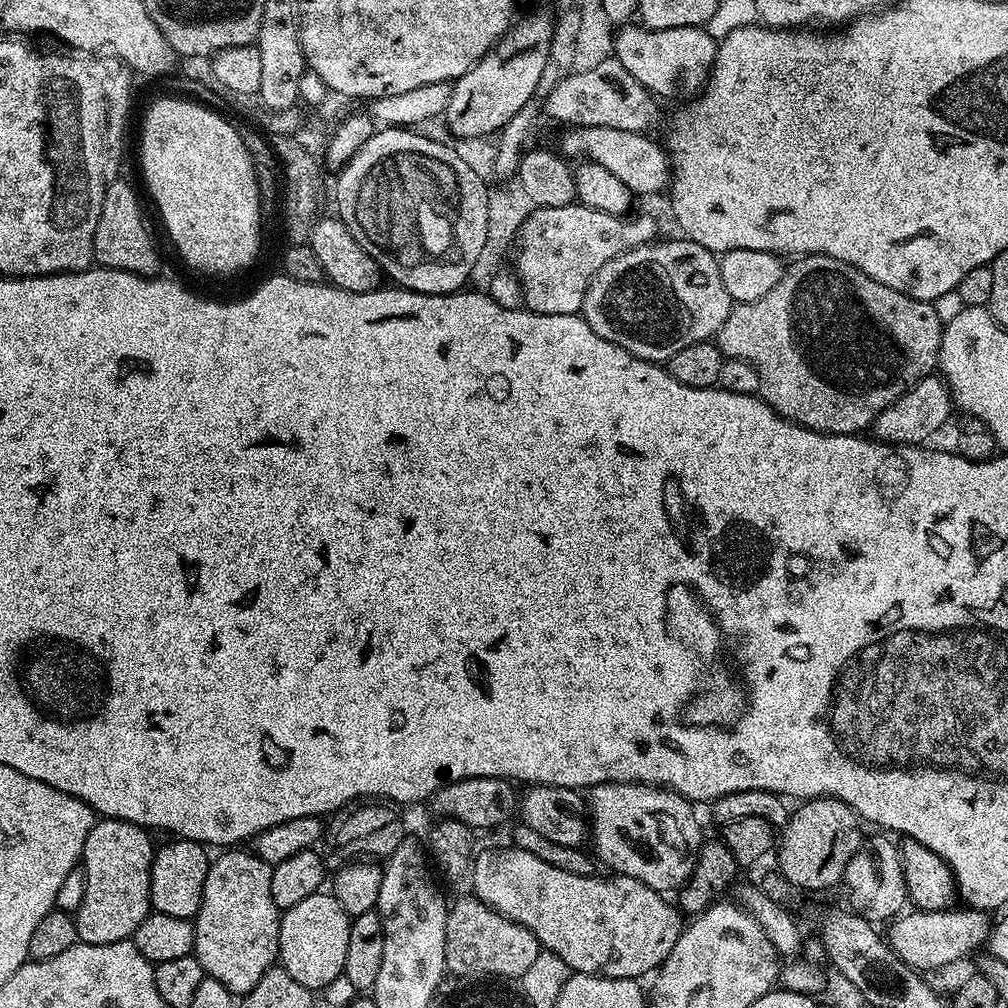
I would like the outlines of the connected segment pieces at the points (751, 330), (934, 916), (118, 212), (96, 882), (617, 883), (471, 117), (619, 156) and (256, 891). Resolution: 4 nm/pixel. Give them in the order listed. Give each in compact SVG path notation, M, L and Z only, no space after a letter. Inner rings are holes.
M808 254L787 265L784 276L778 282L778 286L774 286L774 290L770 290L770 294L762 294L762 298L758 298L758 302L736 304L730 310L726 322L722 322L719 332L714 337L714 343L727 359L745 360L758 370L758 382L760 383L758 395L783 420L788 420L792 424L800 424L815 432L828 432L831 436L850 436L863 433L865 431L863 428L871 429L875 425L878 414L882 414L882 410L886 410L886 406L890 406L895 400L902 398L902 394L909 392L918 381L933 375L940 359L940 343L944 333L942 316L940 320L936 308L935 303L915 300L890 286L882 286L882 282L874 282L874 278L870 278L870 274L862 274L862 270L858 270L846 262L823 254Z
M951 908L946 911L922 911L912 910L898 916L890 925L886 940L897 957L902 959L906 965L919 971L938 970L944 968L974 951L978 946L983 947L987 941L994 923L991 913L978 911L976 909Z
M117 178L108 185L102 198L102 214L94 230L95 263L102 268L113 268L123 272L133 272L139 276L155 277L160 268L160 256L156 253L156 244L152 241L152 232L144 221L144 212L140 209L140 200L136 192L124 181Z
M97 819L86 838L82 867L86 878L86 894L82 906L74 914L76 934L81 944L109 944L127 940L136 933L138 926L148 917L152 908L150 898L150 870L154 855L154 843L147 831L138 824L125 820Z
M515 846L508 848L488 848L477 855L470 865L472 888L477 900L488 904L495 912L501 912L507 920L526 926L540 940L541 949L558 954L562 962L573 973L585 972L591 976L613 976L614 978L644 978L644 975L655 973L664 960L674 950L680 933L686 924L682 913L667 895L655 892L650 886L638 882L629 876L619 874L597 874L579 876L566 874L534 854Z
M532 12L529 16L522 16L469 72L462 74L452 84L450 102L446 106L443 119L448 120L449 130L458 139L476 140L479 136L491 137L499 133L500 128L506 126L506 122L510 122L510 118L514 118L514 114L518 114L518 110L522 110L522 106L526 106L526 102L535 97L538 78L542 78L542 70L546 70L546 58L550 54L554 20L544 12Z
M590 126L589 128L569 127L560 140L559 151L565 157L583 162L589 160L598 166L610 170L614 178L626 182L628 189L637 197L652 196L669 187L672 175L670 156L663 147L660 148L651 139L651 135L630 130L614 130L614 126Z
M224 850L220 857L208 865L206 886L202 886L202 902L194 918L196 925L196 961L202 966L205 977L216 979L236 998L242 998L254 986L268 968L277 963L280 955L281 909L270 898L270 878L273 865L251 850Z

